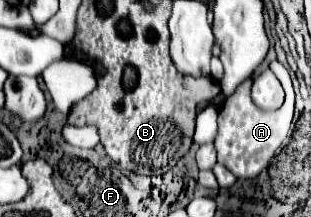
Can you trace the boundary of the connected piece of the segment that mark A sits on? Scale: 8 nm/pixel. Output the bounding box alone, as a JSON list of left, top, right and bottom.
[214,74,294,178]

